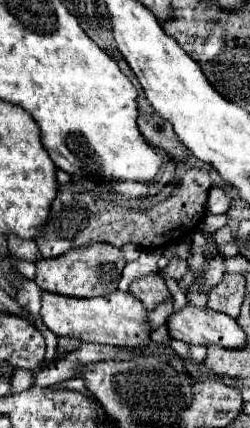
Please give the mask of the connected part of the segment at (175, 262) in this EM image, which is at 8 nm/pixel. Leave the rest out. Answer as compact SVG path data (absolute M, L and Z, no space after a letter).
M173 257L173 259L169 261L169 265L165 267L165 273L167 273L169 277L173 277L175 281L179 281L179 279L187 273L187 259Z

